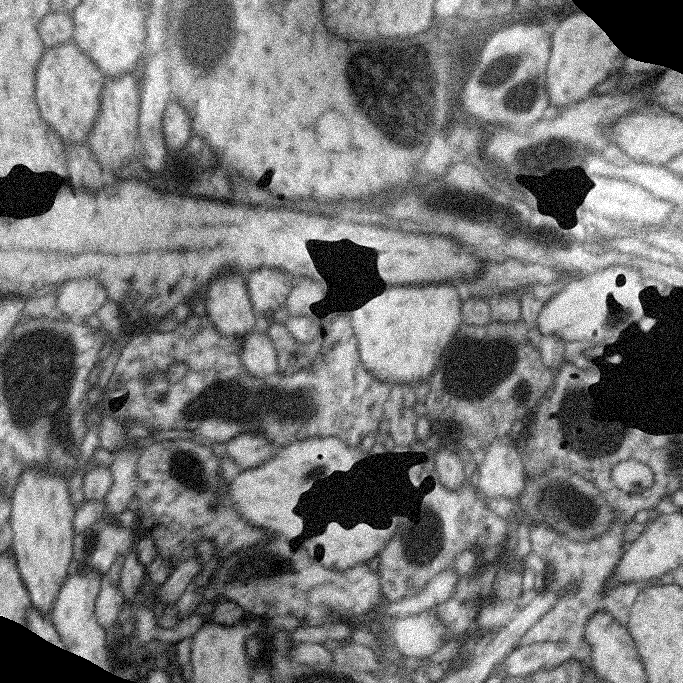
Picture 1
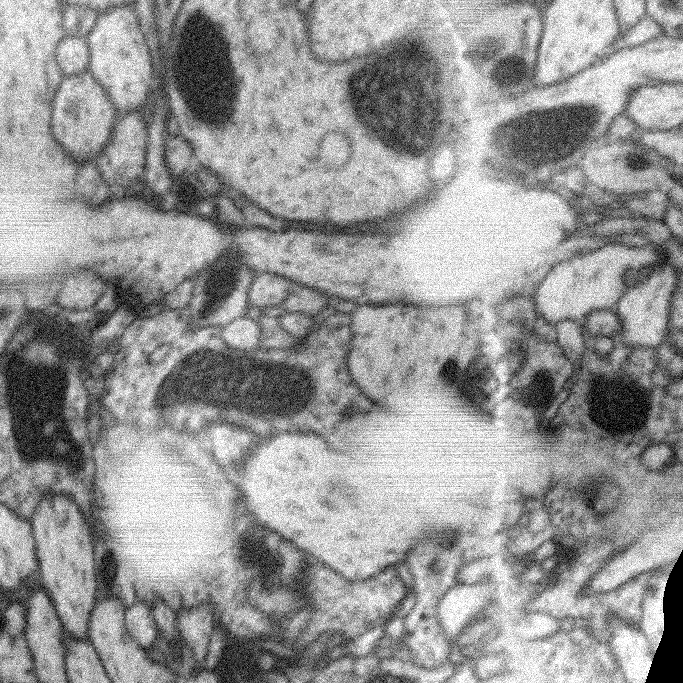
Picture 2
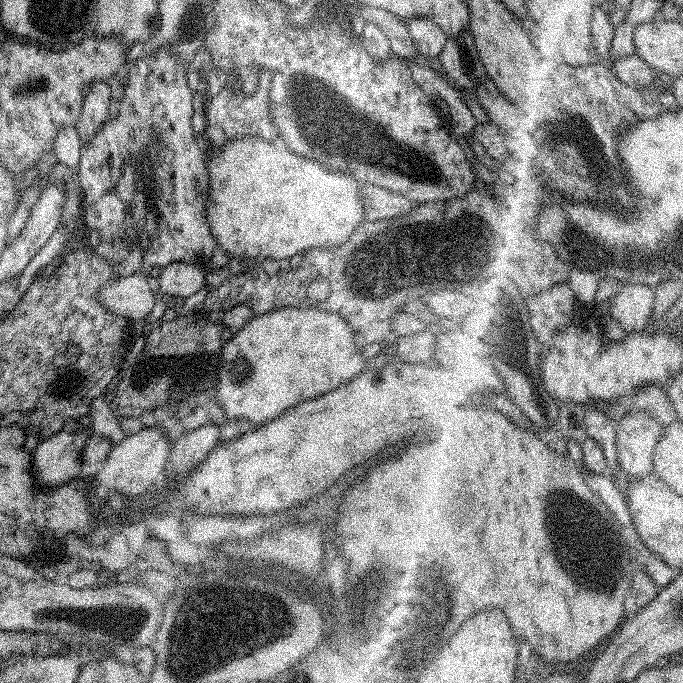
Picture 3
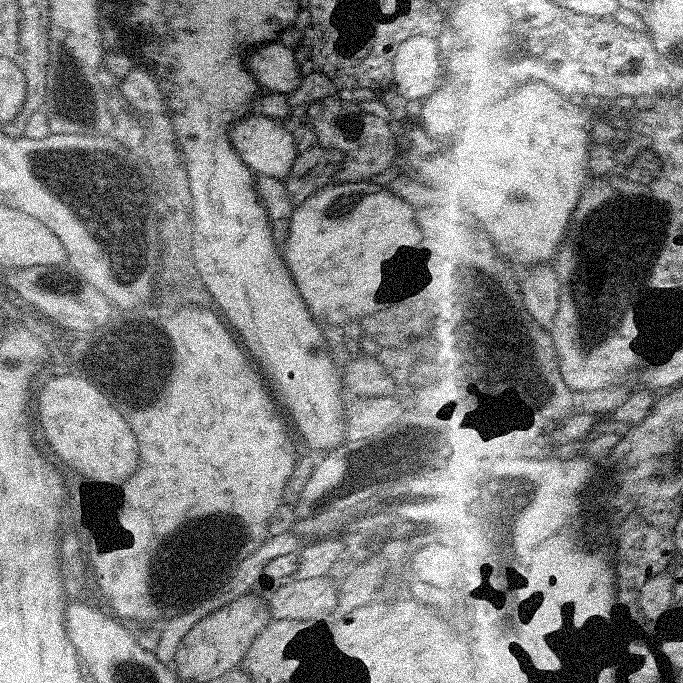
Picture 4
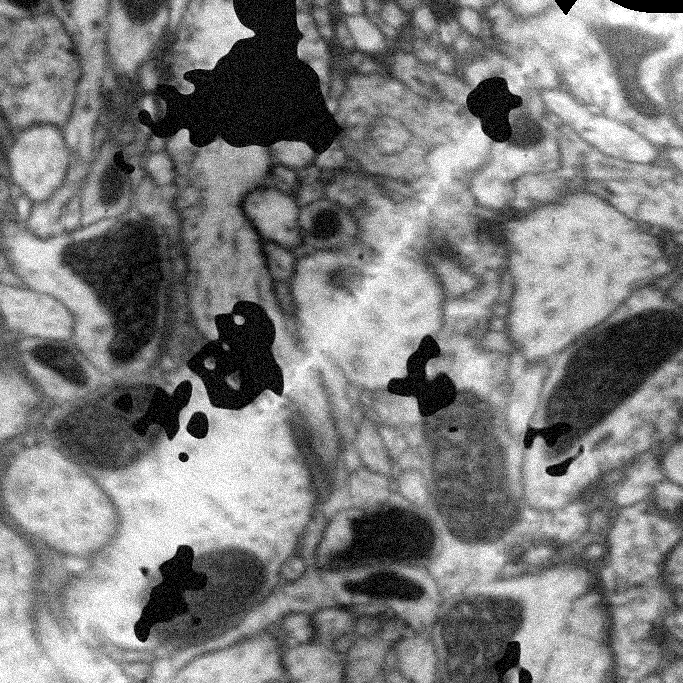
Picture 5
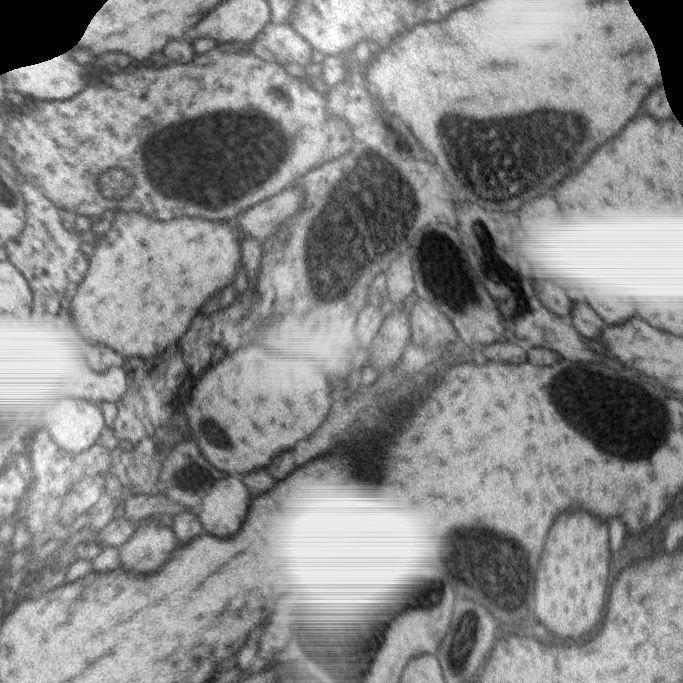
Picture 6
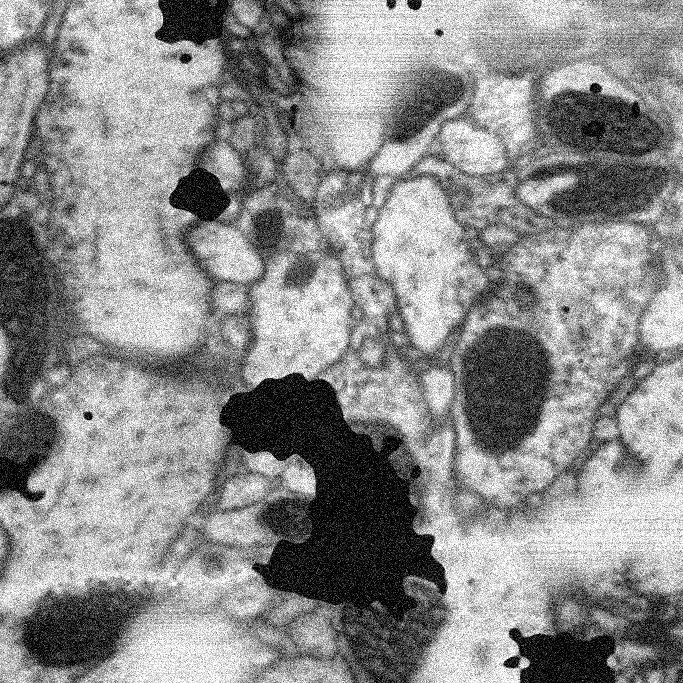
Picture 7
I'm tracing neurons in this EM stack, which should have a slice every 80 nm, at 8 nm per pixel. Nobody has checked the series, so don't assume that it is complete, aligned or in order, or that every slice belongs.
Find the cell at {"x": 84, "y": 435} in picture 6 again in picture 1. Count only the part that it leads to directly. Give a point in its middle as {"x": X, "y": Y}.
{"x": 501, "y": 471}

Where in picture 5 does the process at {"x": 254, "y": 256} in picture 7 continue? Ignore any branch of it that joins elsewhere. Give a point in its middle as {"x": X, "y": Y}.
{"x": 276, "y": 216}

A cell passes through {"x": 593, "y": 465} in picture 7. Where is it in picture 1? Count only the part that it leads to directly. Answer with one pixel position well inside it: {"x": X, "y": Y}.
{"x": 108, "y": 606}

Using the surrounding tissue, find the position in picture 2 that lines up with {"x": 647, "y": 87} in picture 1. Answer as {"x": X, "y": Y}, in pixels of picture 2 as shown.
{"x": 646, "y": 59}

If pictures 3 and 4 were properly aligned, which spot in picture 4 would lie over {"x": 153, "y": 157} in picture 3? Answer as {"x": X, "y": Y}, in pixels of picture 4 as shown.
{"x": 554, "y": 55}

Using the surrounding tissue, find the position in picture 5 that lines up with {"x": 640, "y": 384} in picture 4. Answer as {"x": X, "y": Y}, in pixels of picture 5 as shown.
{"x": 593, "y": 510}

